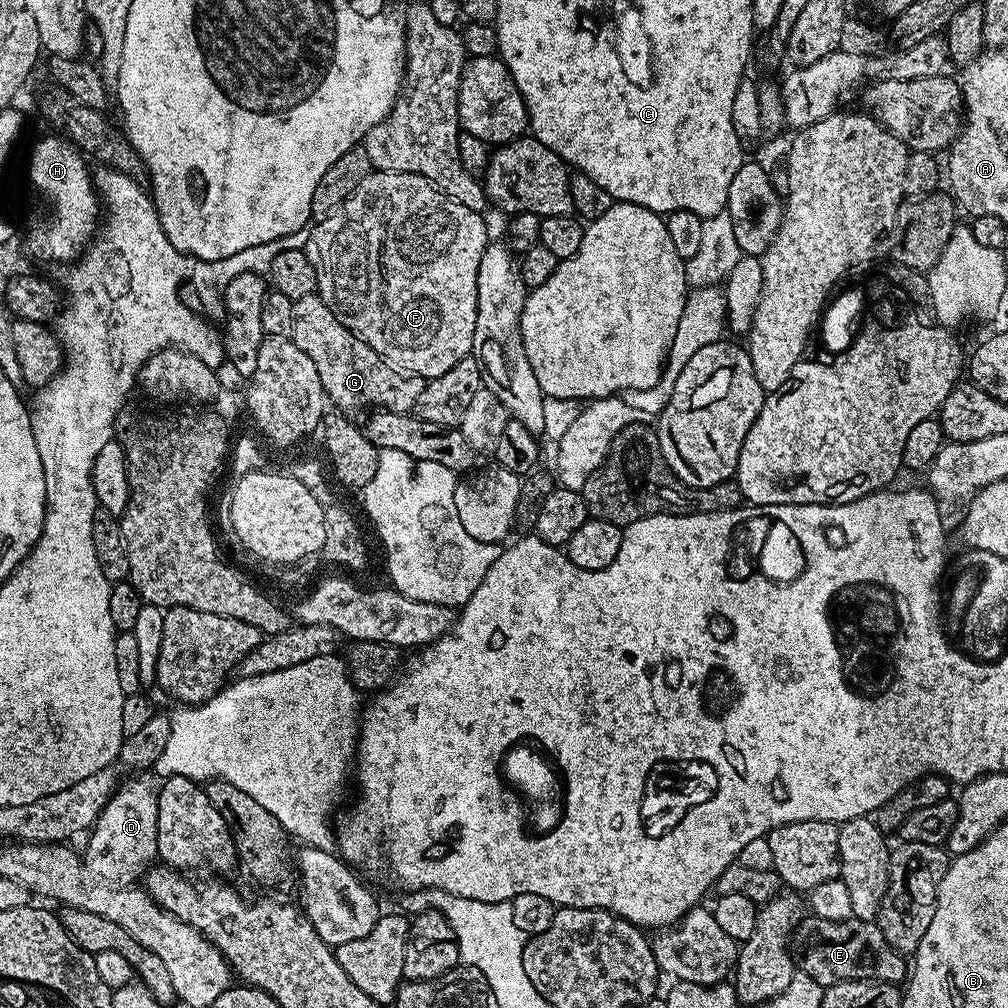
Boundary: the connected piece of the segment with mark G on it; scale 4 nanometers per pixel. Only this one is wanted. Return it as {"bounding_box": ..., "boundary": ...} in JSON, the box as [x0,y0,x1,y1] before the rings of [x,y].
{"bounding_box":[290,295,426,414],"boundary":[[[320,295],[295,300],[294,326],[290,338],[298,350],[310,354],[310,362],[314,362],[318,369],[318,378],[322,378],[324,395],[331,403],[333,400],[337,404],[333,404],[337,409],[348,414],[356,414],[352,412],[360,412],[368,407],[404,413],[411,413],[415,409],[418,394],[422,394],[426,383],[424,377],[413,376],[383,360],[362,338],[338,322]]]}

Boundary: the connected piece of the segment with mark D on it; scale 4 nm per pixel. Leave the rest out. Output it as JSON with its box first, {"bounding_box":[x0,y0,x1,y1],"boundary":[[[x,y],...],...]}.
{"bounding_box":[82,775,159,886],"boundary":[[[151,775],[135,776],[138,777],[123,781],[108,799],[100,817],[87,833],[88,845],[82,851],[84,867],[96,879],[120,886],[135,885],[157,859],[159,787]]]}

